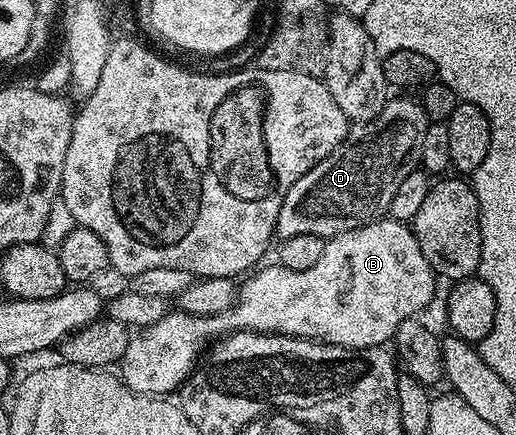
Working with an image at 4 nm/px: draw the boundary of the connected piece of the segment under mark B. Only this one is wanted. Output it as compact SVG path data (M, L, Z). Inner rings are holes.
M388 218L373 220L362 228L328 237L323 258L319 258L311 270L287 270L282 264L270 264L270 268L258 267L240 281L235 303L227 310L214 316L189 316L186 312L173 310L159 322L130 335L127 354L123 354L119 365L121 381L141 396L168 397L176 393L193 373L207 345L231 332L297 336L300 340L319 340L322 344L337 344L340 348L385 346L396 337L404 320L414 319L432 302L433 291L439 283L433 267L427 258L423 258L423 250L419 250L419 242L412 227L408 223Z

